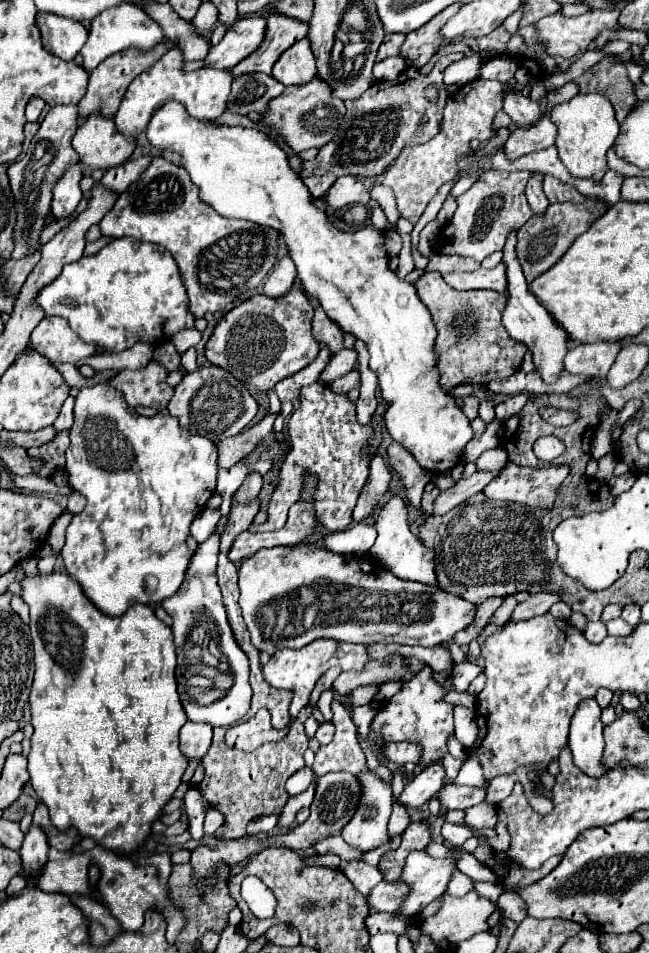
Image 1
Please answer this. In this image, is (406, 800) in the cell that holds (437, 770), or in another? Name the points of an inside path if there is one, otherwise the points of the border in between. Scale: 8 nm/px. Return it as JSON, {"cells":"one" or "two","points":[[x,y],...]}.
{"cells":"one","points":[[426,784]]}

